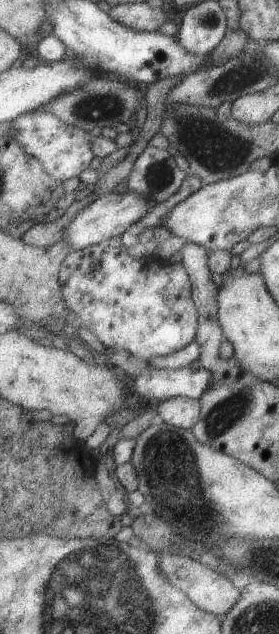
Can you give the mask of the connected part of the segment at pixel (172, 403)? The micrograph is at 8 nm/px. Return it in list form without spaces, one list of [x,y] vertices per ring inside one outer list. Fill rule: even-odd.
[[[174,397],[159,401],[155,410],[164,423],[180,429],[191,429],[200,416],[200,400]]]

